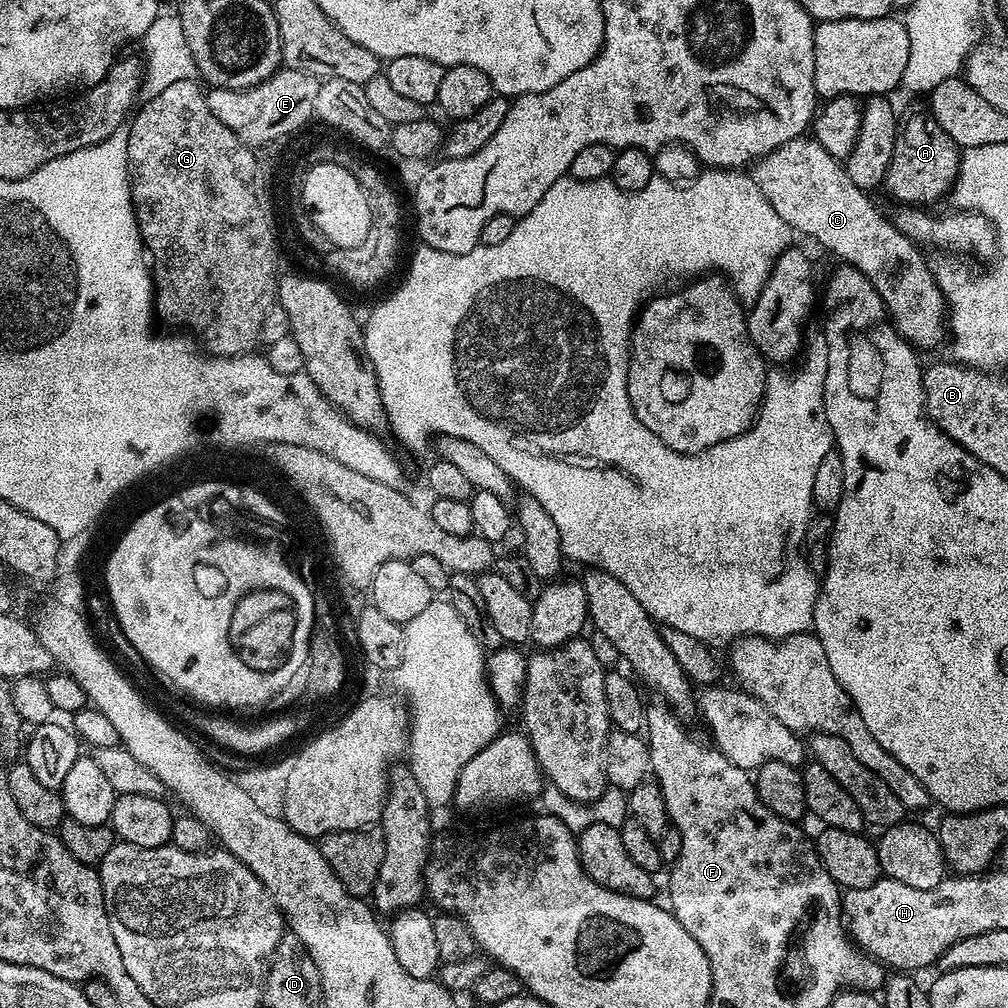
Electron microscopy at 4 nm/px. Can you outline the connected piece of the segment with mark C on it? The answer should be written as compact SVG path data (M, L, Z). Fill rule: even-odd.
M799 136L783 144L778 150L766 154L761 160L751 165L750 175L758 190L774 206L774 214L786 222L793 233L801 232L812 240L817 240L828 252L837 256L837 261L854 266L870 278L870 282L878 290L884 307L888 309L891 323L903 340L907 340L913 348L936 348L946 340L946 305L944 295L936 281L935 271L924 261L917 243L906 234L899 233L891 219L876 209L869 193L854 184L845 165L827 153L814 138Z

